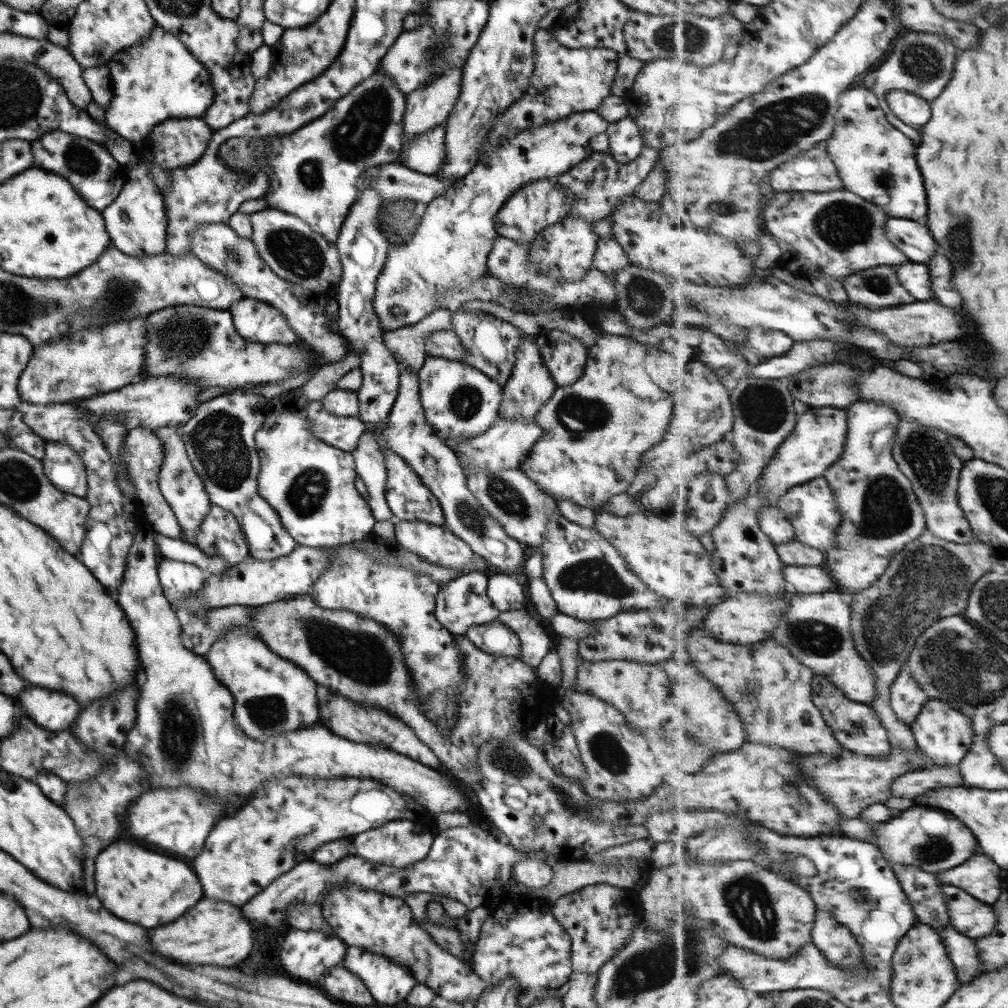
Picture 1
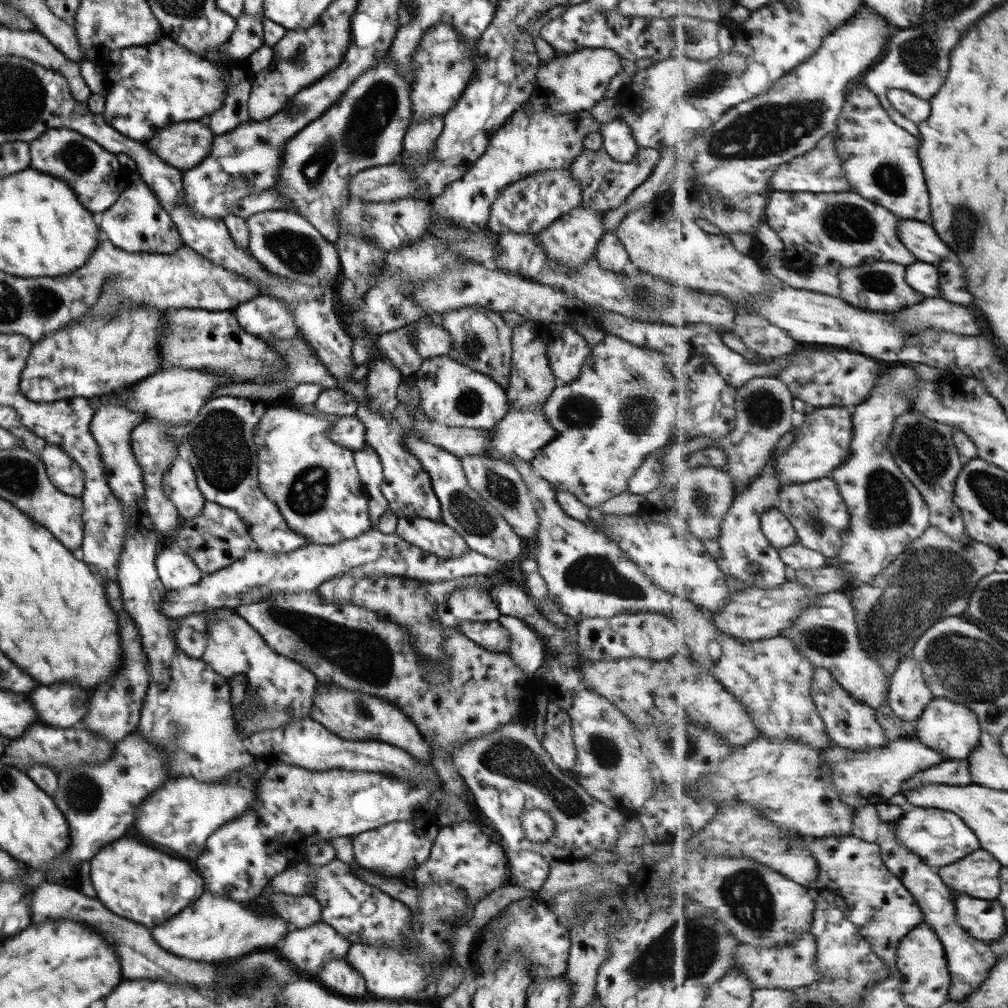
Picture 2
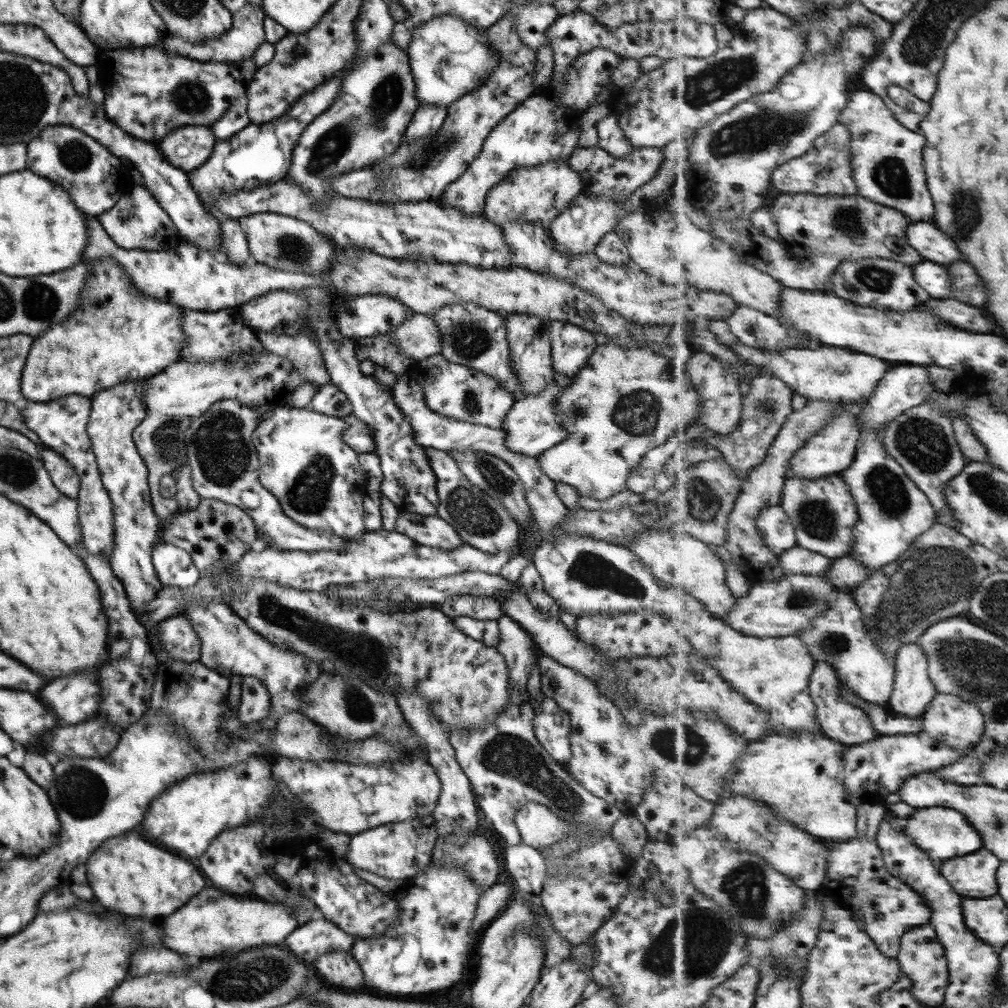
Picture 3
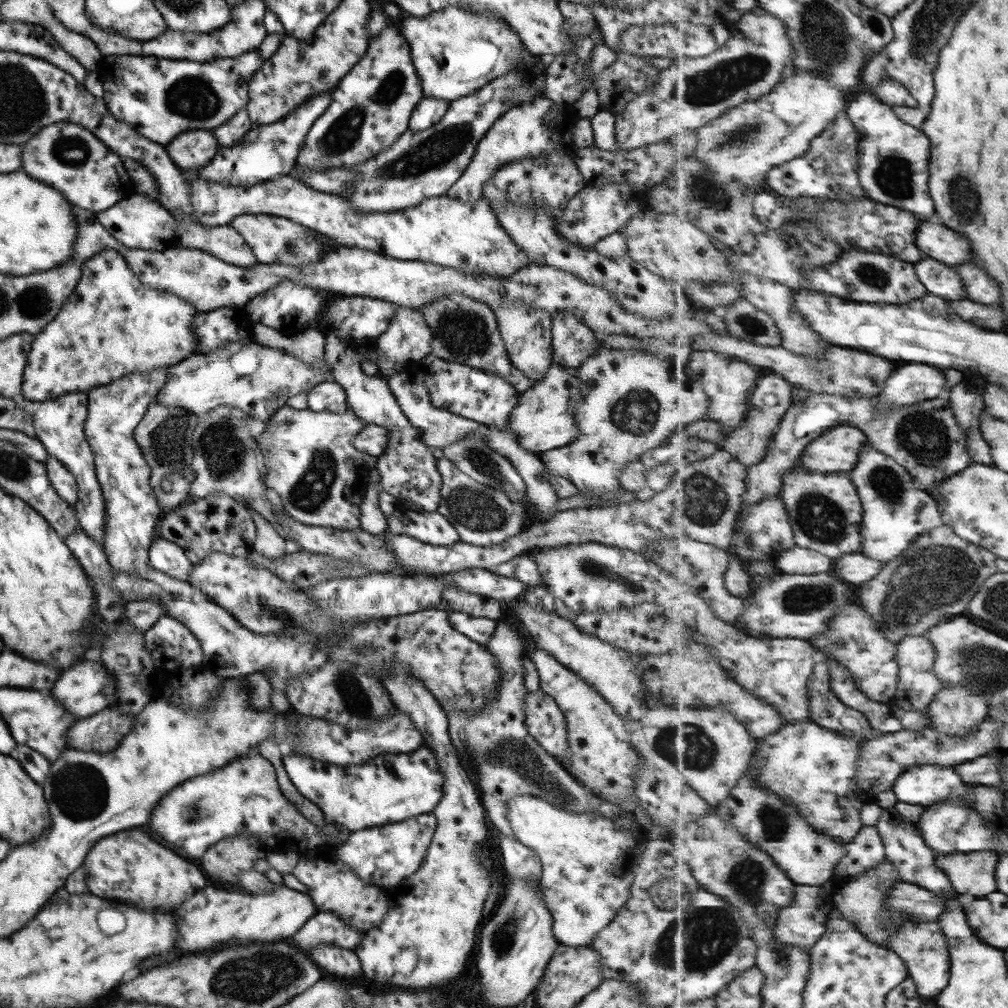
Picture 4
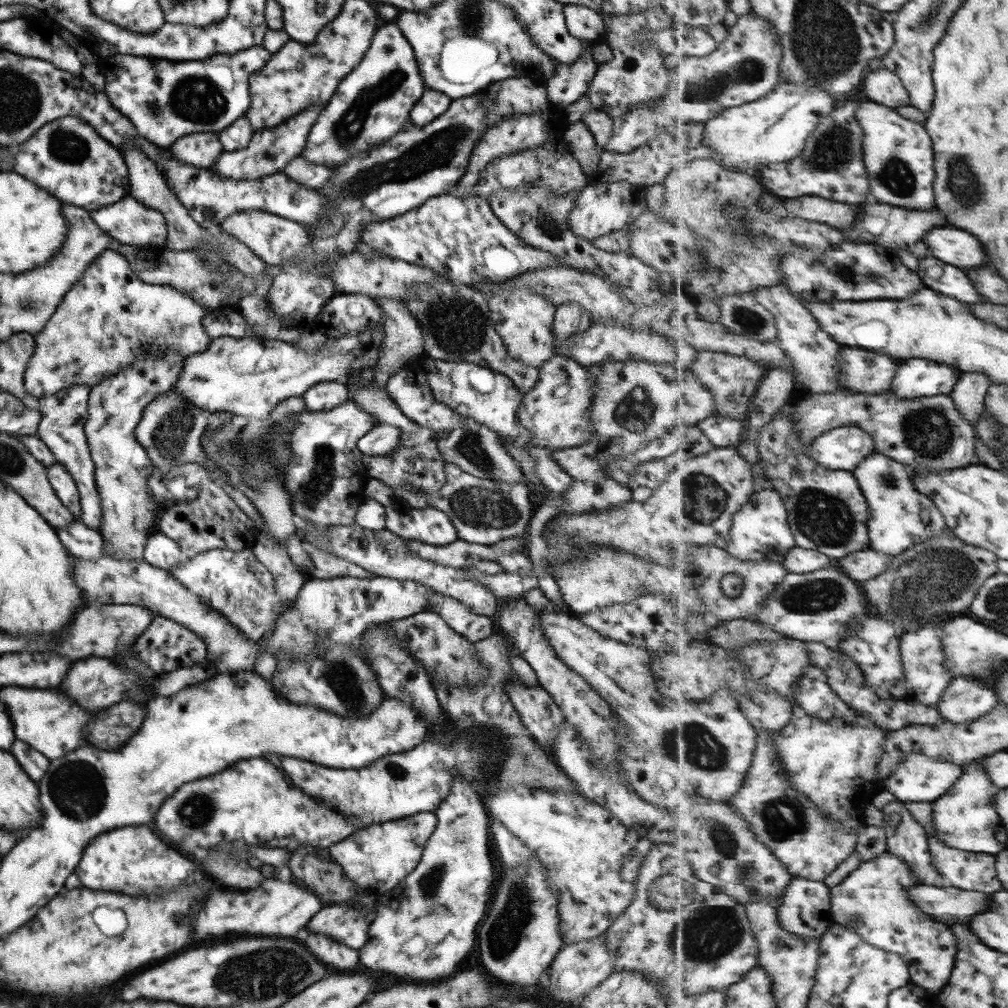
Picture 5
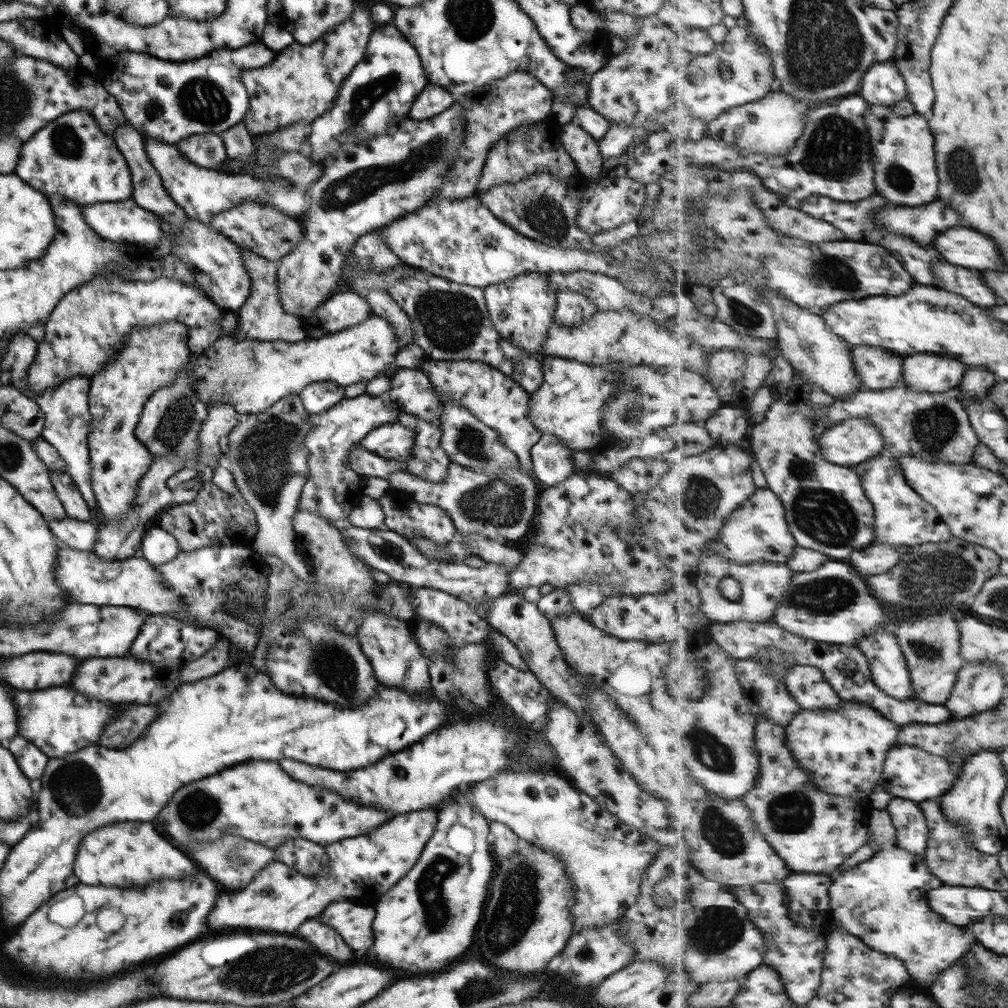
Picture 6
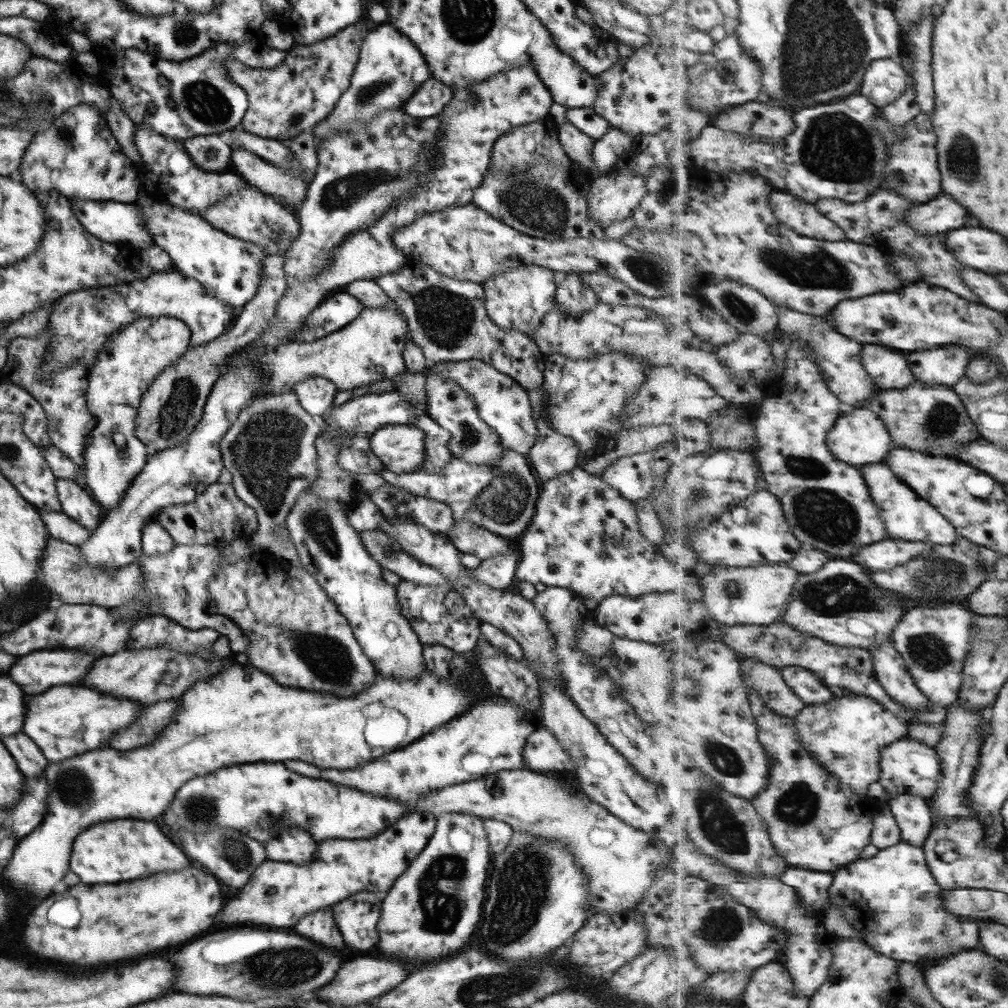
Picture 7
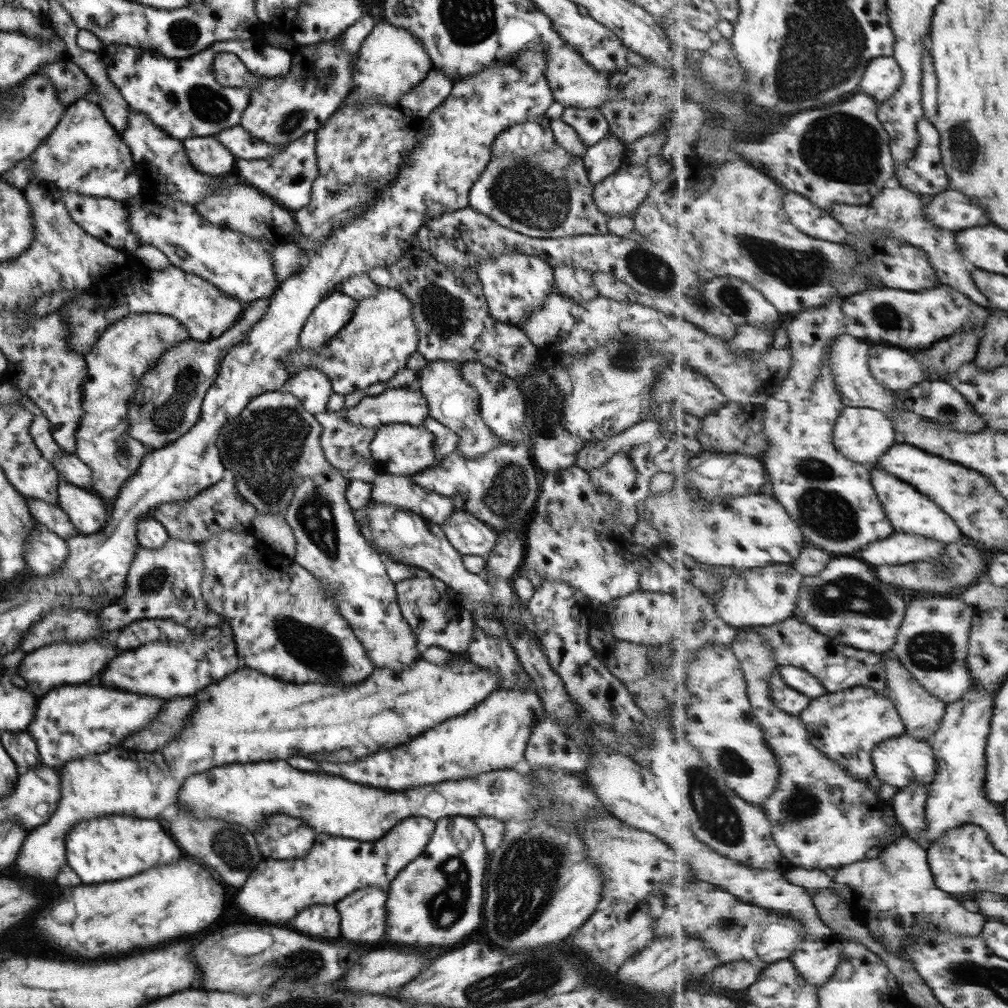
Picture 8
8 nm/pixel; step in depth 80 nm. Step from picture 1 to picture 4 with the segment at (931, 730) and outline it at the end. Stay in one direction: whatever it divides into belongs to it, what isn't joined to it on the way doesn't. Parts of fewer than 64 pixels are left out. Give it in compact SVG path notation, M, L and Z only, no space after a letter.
M952 686L939 691L927 708L931 726L943 734L966 736L989 717L989 705L982 694L973 694L965 686Z

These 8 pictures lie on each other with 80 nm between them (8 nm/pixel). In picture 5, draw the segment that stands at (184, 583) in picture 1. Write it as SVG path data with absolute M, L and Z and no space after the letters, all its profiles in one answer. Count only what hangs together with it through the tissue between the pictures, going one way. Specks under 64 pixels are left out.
M151 532L146 540L142 560L147 564L168 571L177 566L183 554L167 535Z

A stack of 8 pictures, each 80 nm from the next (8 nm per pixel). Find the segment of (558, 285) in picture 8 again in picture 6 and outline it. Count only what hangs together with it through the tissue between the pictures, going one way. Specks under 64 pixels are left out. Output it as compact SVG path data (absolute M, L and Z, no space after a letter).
M558 290L552 320L559 326L579 326L596 311L596 306L574 290Z

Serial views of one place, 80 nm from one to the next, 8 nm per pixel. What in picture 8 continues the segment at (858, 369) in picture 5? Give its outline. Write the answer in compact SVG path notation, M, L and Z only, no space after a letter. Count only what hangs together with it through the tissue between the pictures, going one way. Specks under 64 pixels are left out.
M873 346L868 363L874 378L893 392L907 391L909 388L929 380L923 364L899 348Z

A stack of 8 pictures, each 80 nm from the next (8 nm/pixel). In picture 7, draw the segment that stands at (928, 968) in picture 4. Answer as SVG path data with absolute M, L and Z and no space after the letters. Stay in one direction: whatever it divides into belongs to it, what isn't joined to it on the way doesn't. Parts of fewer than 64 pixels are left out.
M901 842L884 850L867 860L859 859L833 874L834 882L830 886L830 898L833 905L847 913L849 920L860 933L866 944L881 954L895 960L910 962L923 970L928 962L950 956L958 950L969 950L980 945L980 920L957 917L945 911L945 900L942 899L942 886L933 877L923 847Z

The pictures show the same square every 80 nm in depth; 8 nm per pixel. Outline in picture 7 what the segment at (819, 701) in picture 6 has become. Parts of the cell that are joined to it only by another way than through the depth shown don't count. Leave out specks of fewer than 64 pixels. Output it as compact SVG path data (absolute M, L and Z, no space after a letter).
M788 666L781 670L785 682L806 705L828 702L834 699L834 692L814 672L802 666Z

